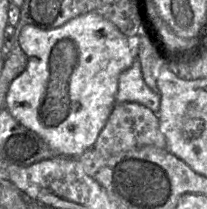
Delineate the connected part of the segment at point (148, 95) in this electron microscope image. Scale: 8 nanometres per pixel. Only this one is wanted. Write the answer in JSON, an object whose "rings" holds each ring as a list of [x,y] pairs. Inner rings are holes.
{"rings":[[[139,59],[120,74],[116,103],[136,102],[156,115],[160,107],[160,94],[152,91],[143,80]]]}

